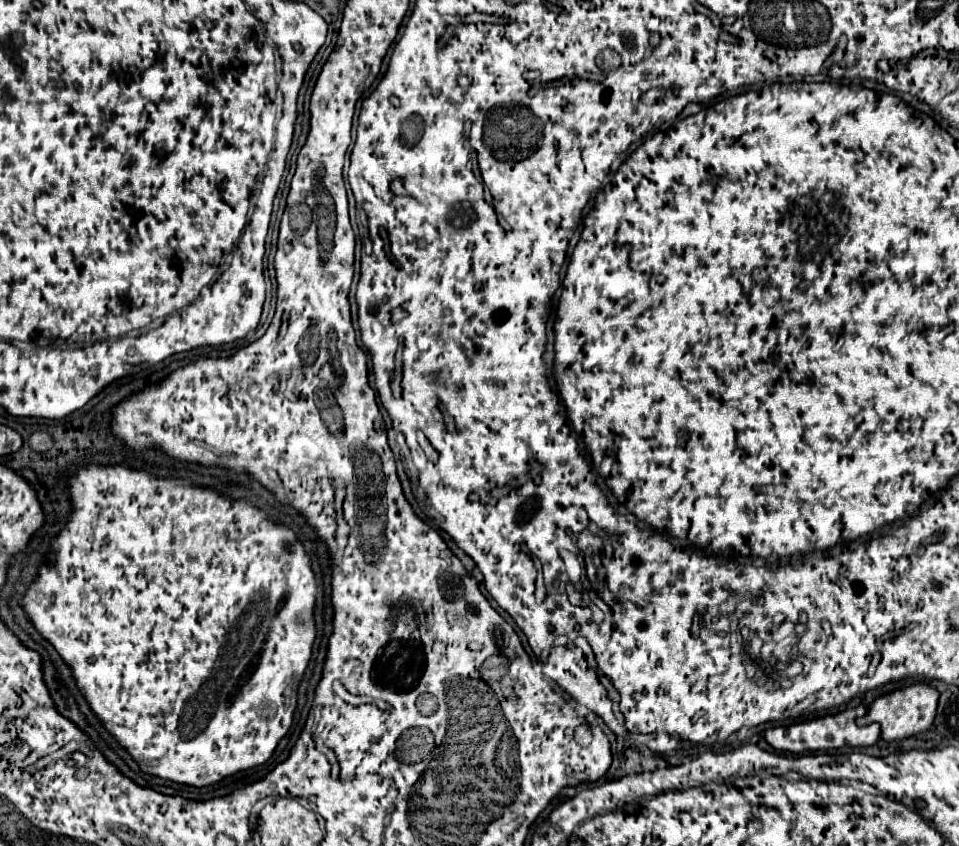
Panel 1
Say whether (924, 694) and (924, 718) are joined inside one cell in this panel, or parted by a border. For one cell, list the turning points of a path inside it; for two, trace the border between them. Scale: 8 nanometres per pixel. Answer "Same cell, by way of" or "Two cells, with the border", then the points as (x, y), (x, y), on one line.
Same cell, by way of (931, 707)

